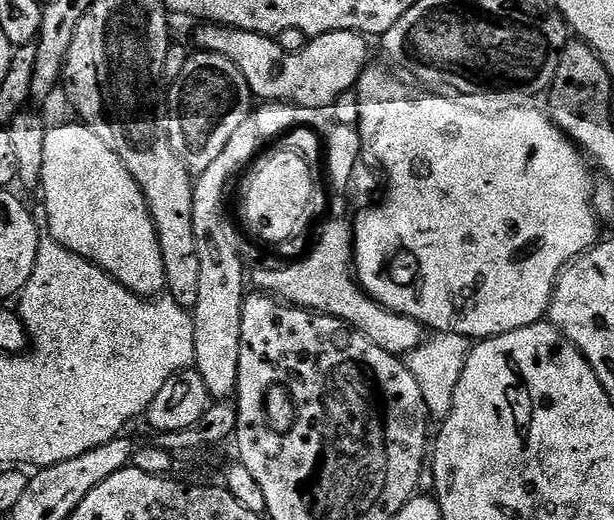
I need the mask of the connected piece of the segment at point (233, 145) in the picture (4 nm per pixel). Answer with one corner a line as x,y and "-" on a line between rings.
245,127
232,133
229,145
224,147
220,157
216,157
208,169
195,178
194,204
192,205
192,225
196,233
196,249
200,253
200,297
192,308
194,321
194,361
204,385
208,385
211,400
221,401
231,398
238,390
238,370
240,369
240,345
242,344
242,304
248,298
248,271
242,264
242,251
238,248
238,235
226,216
226,207
222,204
221,195
225,191
232,175
240,168
245,168
256,156
260,147
258,134
253,127

